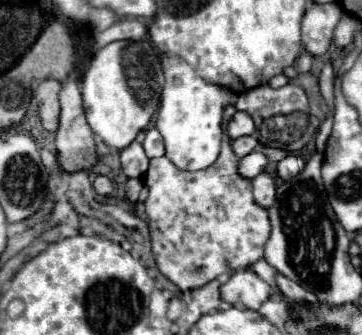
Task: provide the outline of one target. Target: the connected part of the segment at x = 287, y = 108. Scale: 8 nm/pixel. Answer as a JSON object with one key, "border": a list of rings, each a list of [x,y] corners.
{"border":[[[286,84],[278,90],[270,86],[258,86],[244,92],[242,100],[238,102],[236,102],[236,108],[248,110],[256,126],[260,126],[262,120],[278,116],[278,114],[292,114],[292,112],[308,114],[308,98],[304,90],[296,84]]]}

